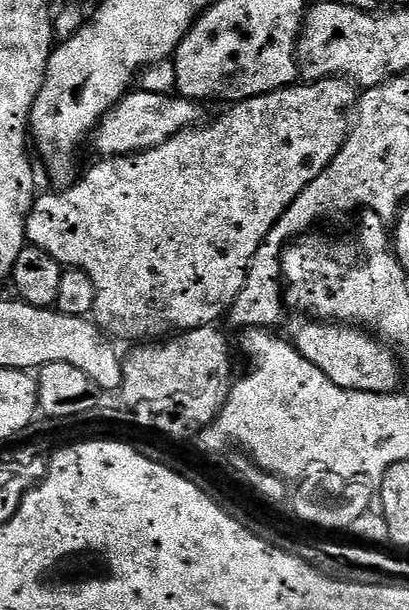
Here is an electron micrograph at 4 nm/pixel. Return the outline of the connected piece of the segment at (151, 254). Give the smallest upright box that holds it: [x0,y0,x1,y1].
[26,79,356,343]

